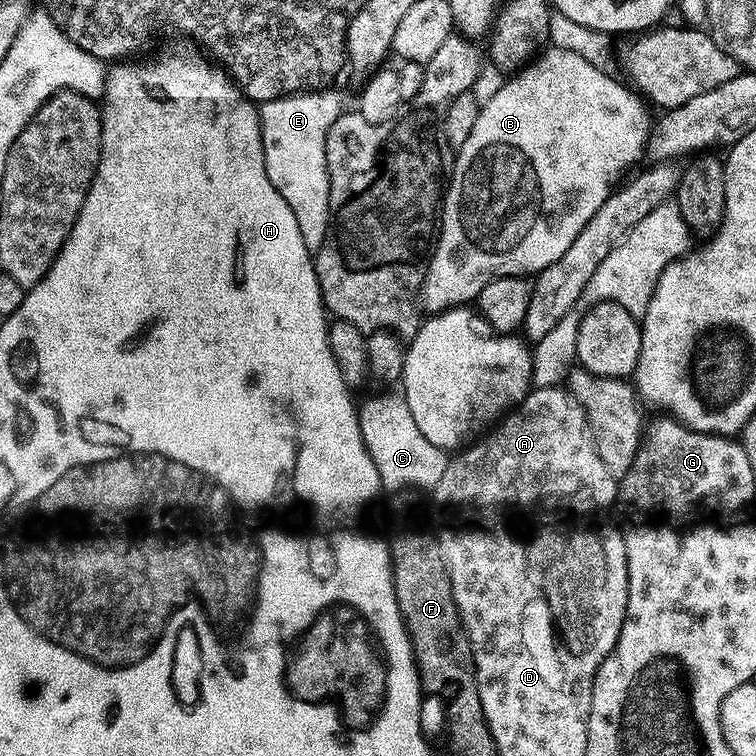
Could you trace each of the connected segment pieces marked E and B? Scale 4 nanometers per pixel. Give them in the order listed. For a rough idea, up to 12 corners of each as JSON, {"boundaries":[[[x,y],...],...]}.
{"boundaries":[[[317,89],[258,108],[267,178],[304,249],[328,233],[325,140],[346,110]],[[552,46],[450,164],[418,297],[558,262],[654,123]]]}

